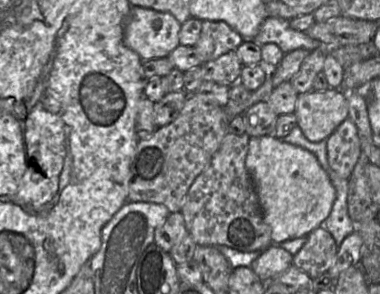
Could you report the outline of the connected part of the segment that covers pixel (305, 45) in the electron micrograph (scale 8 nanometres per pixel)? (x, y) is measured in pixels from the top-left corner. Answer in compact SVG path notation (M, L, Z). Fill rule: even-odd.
M277 17L266 18L252 41L260 46L274 43L284 54L296 49L312 51L321 44L320 41L311 38L304 31L292 29L289 20Z

